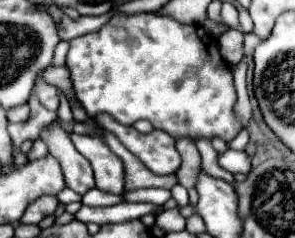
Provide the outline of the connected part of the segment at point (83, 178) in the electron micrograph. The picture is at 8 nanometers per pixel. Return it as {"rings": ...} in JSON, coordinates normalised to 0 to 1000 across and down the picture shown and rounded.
{"rings":[[[207,525],[153,534],[139,550],[139,584],[159,601],[166,643],[207,685],[220,777],[234,794],[247,794],[268,819],[288,819],[302,794],[322,786],[315,710],[302,676],[268,651],[268,634],[247,618],[234,584],[234,559]]]}

